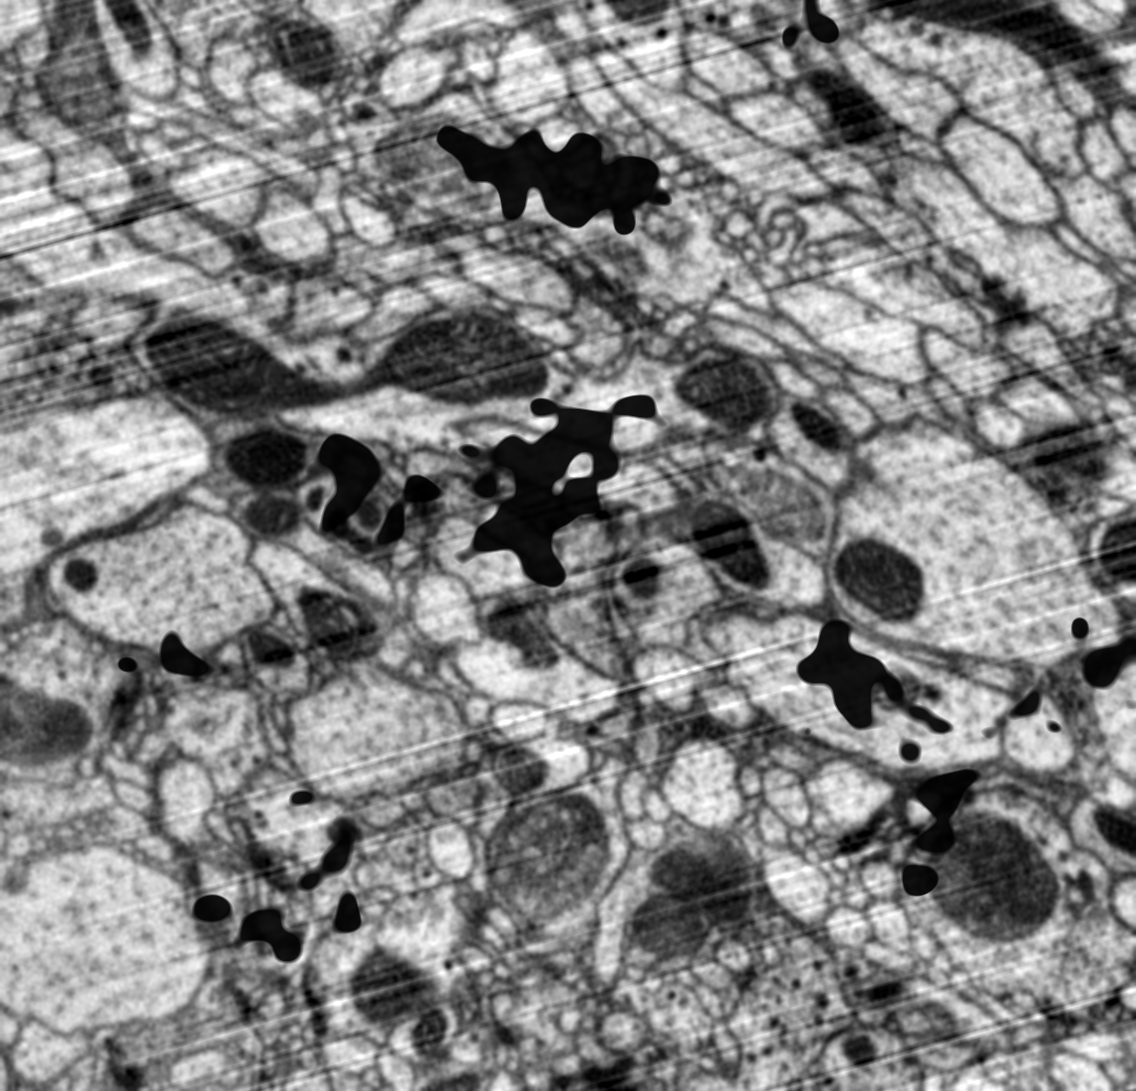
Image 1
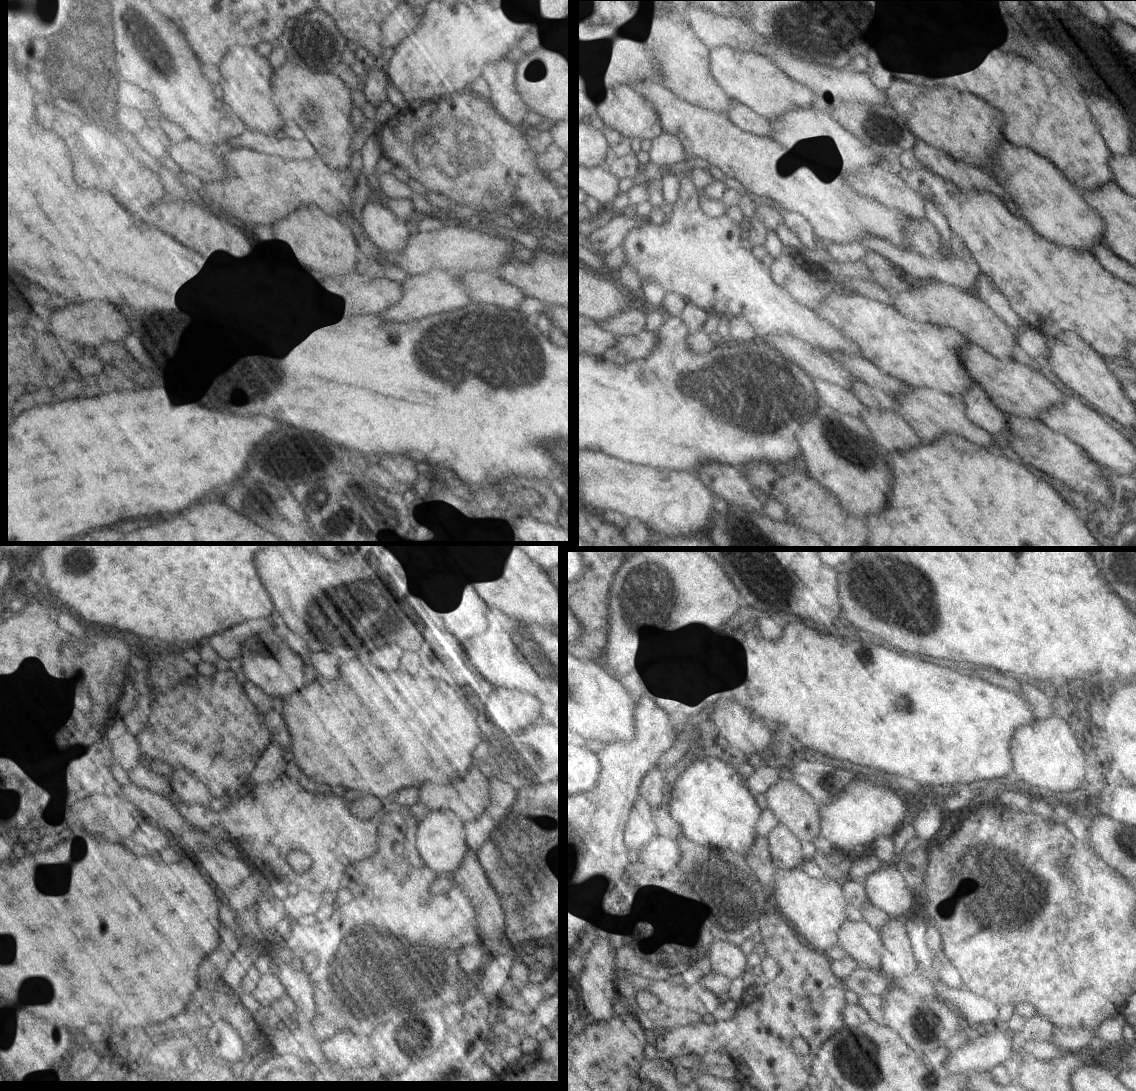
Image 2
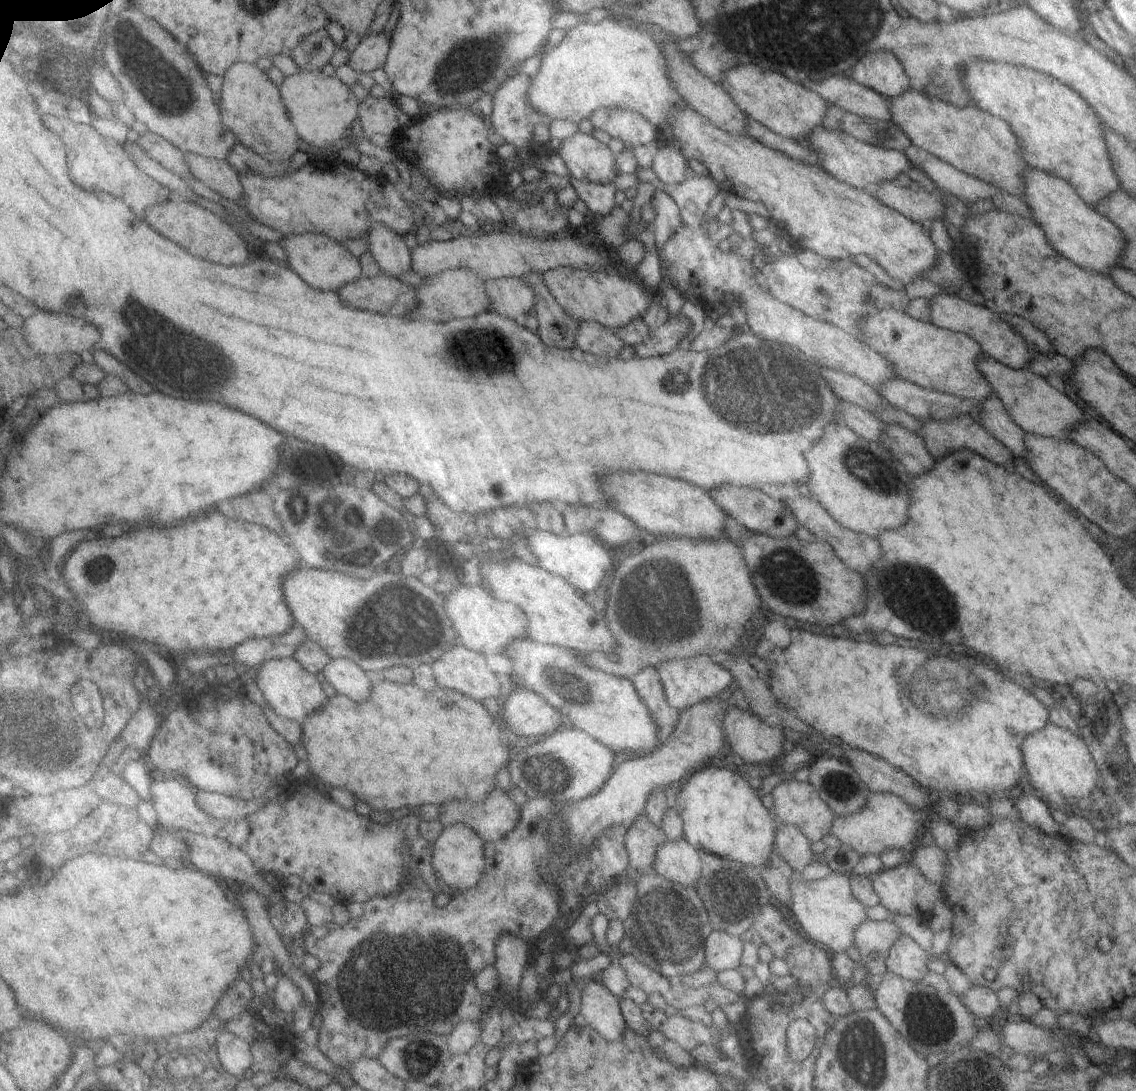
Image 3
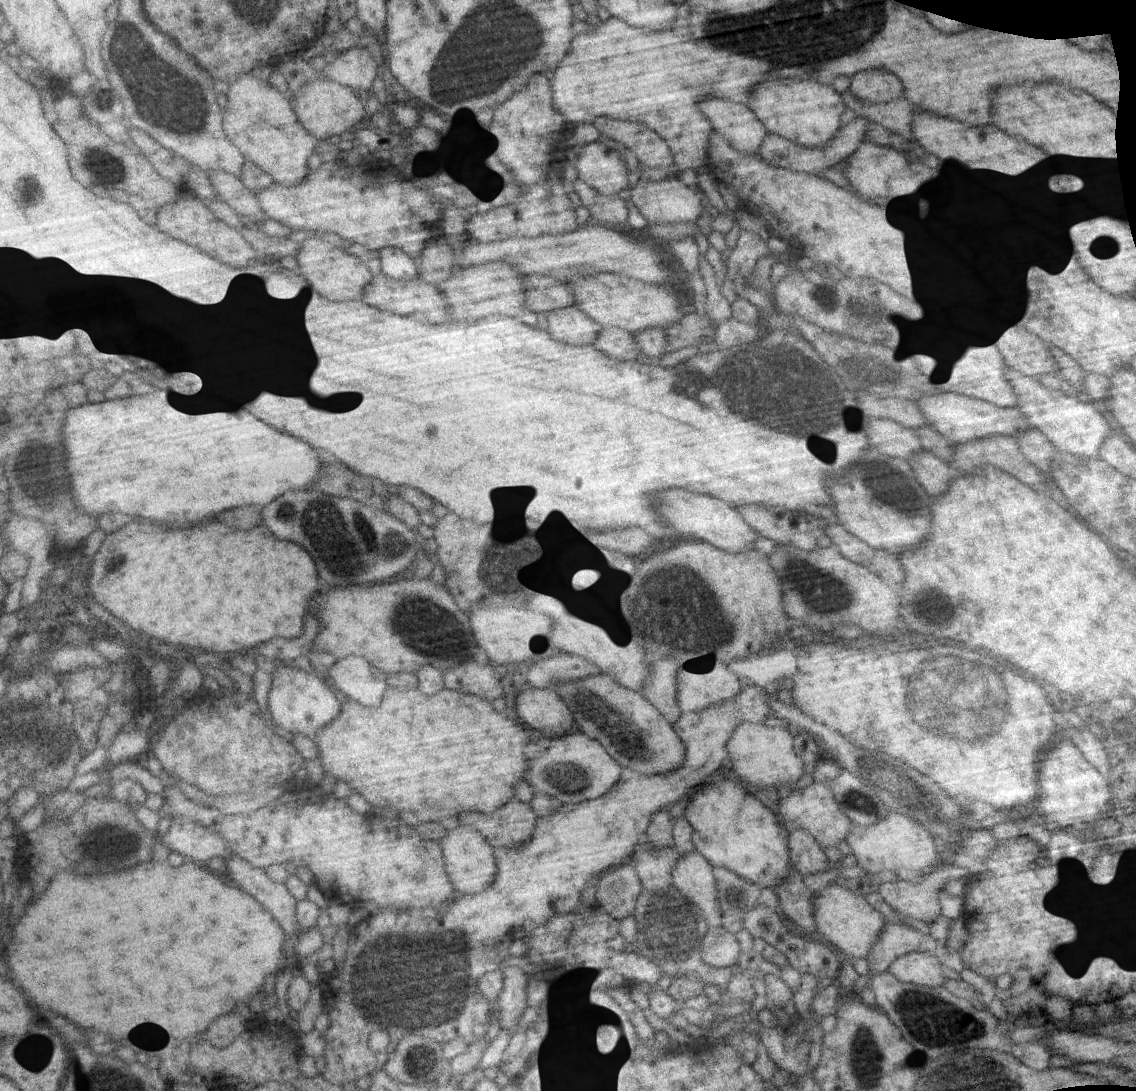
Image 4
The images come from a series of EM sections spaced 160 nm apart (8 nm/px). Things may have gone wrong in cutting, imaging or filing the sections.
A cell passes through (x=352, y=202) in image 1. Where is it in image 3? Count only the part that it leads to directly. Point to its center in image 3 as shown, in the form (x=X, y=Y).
(x=390, y=249)

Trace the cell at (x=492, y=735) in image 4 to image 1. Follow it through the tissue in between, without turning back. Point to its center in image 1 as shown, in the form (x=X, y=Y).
(x=363, y=734)

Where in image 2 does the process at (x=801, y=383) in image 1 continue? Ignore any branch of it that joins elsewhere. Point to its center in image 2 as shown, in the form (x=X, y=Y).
(x=840, y=400)

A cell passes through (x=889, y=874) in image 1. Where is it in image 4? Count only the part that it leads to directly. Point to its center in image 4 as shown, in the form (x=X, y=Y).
(x=919, y=900)

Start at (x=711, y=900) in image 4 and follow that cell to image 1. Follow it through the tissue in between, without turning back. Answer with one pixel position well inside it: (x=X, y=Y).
(x=645, y=833)

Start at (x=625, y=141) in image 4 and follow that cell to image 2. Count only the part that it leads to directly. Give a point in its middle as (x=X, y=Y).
(x=624, y=107)

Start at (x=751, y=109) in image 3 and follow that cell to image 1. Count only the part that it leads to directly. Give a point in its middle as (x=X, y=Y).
(x=719, y=60)

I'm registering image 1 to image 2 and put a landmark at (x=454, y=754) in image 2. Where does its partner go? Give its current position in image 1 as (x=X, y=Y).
(x=465, y=764)

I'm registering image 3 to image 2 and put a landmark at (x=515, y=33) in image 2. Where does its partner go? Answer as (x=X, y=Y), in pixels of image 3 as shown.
(x=508, y=38)

